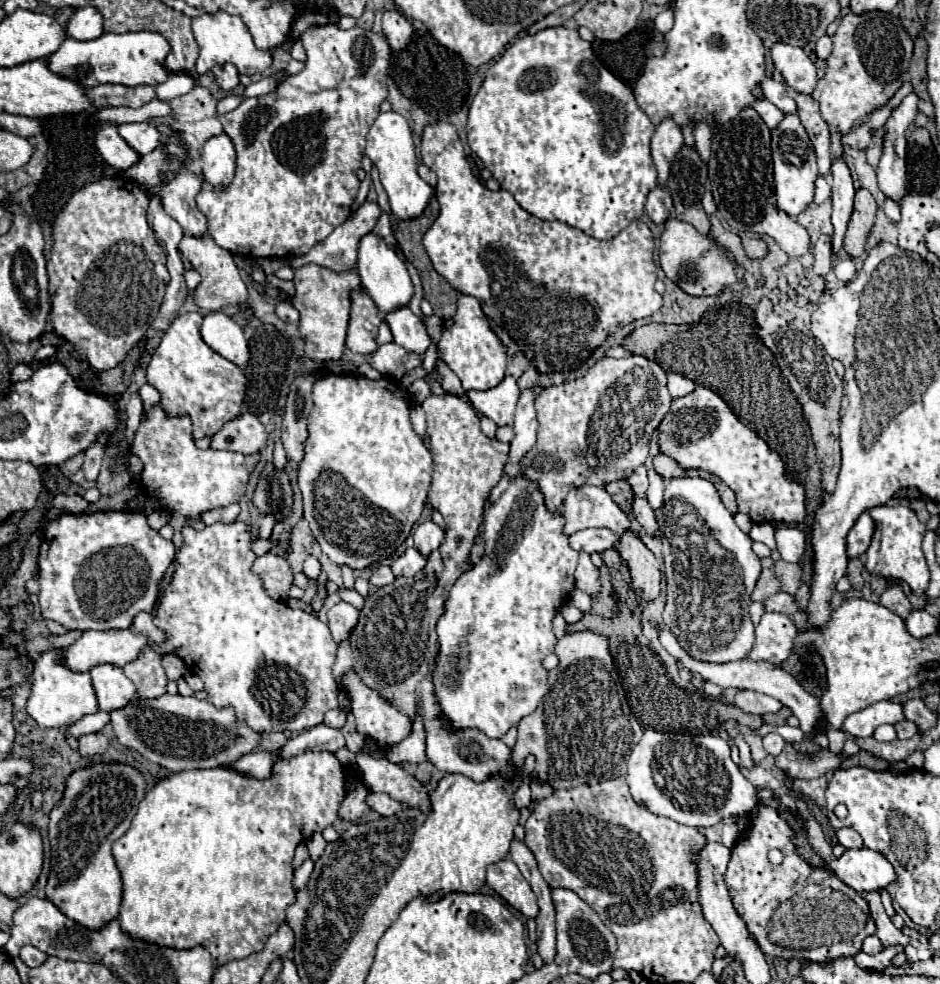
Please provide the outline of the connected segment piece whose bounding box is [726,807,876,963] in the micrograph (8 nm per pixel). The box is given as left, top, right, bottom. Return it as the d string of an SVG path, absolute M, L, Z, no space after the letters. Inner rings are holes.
M756 807L752 811L752 827L742 835L742 839L738 839L734 851L732 851L732 859L728 863L728 871L726 871L726 885L730 889L730 897L734 901L734 907L738 911L738 915L744 919L750 935L756 939L758 947L762 949L764 955L772 955L772 957L784 957L784 959L798 959L798 961L830 961L836 957L852 957L862 949L862 941L868 935L876 933L876 925L870 917L868 911L868 903L850 887L846 887L844 883L840 883L840 889L832 889L824 883L810 883L806 885L806 877L810 875L832 875L826 869L818 869L818 867L810 867L804 859L800 859L794 851L792 845L792 835L794 831L786 825L786 821L782 817L778 817L778 813L770 807ZM772 849L778 849L784 859L780 865L770 863L768 853Z

